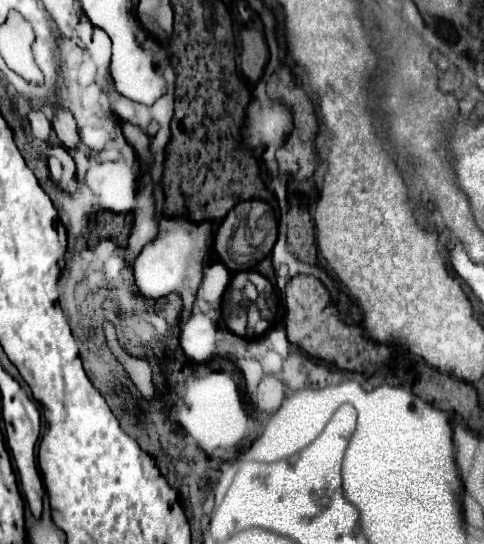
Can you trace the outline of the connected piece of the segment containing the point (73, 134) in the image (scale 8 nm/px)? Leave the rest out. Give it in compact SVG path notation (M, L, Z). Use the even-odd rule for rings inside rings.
M58 108L56 116L54 116L54 122L52 122L52 128L60 140L60 144L68 150L74 150L78 148L80 144L80 134L78 134L78 128L76 128L76 122L72 118L72 114L64 108Z

